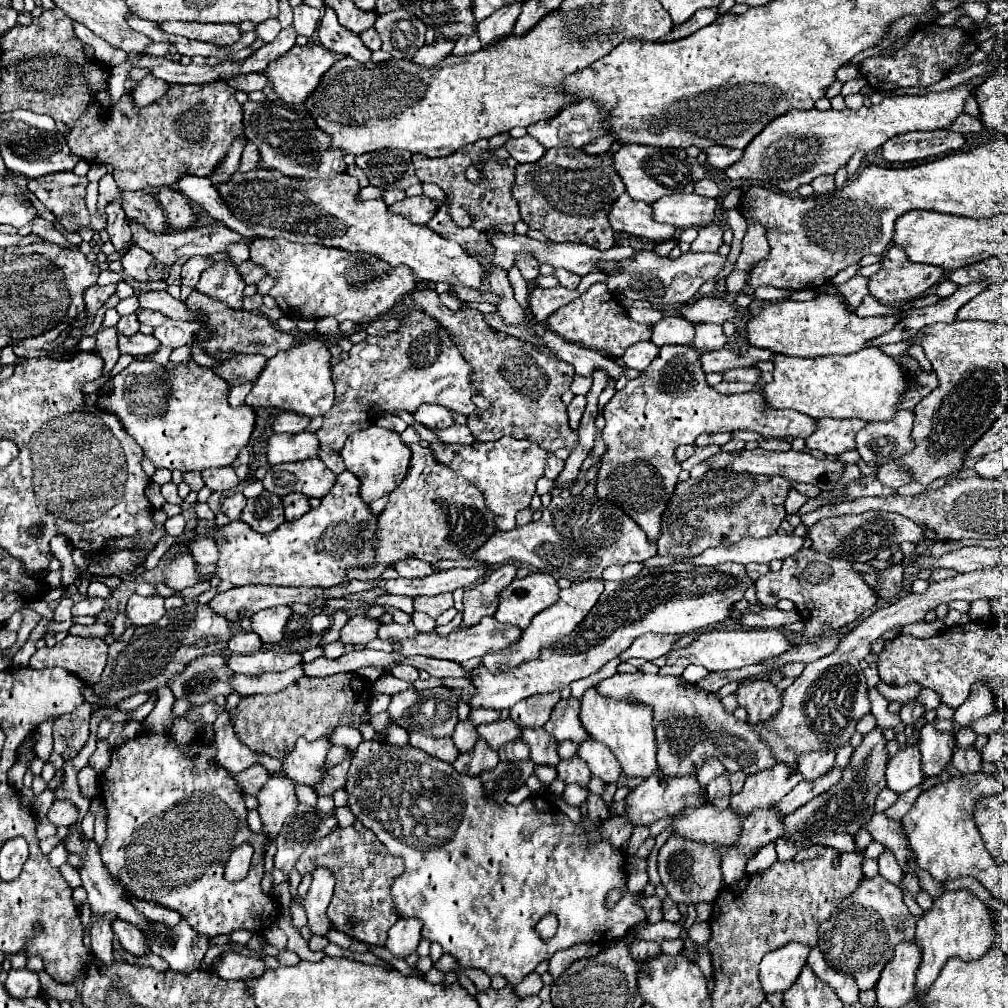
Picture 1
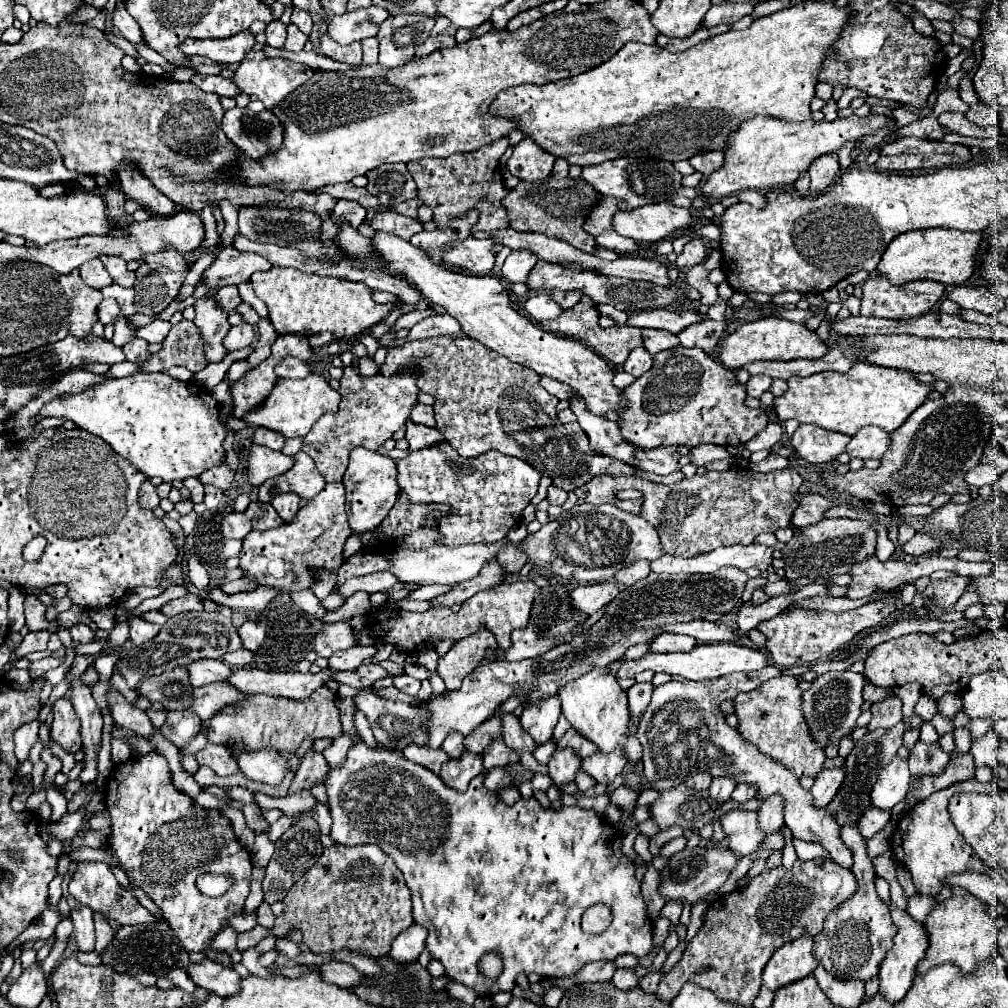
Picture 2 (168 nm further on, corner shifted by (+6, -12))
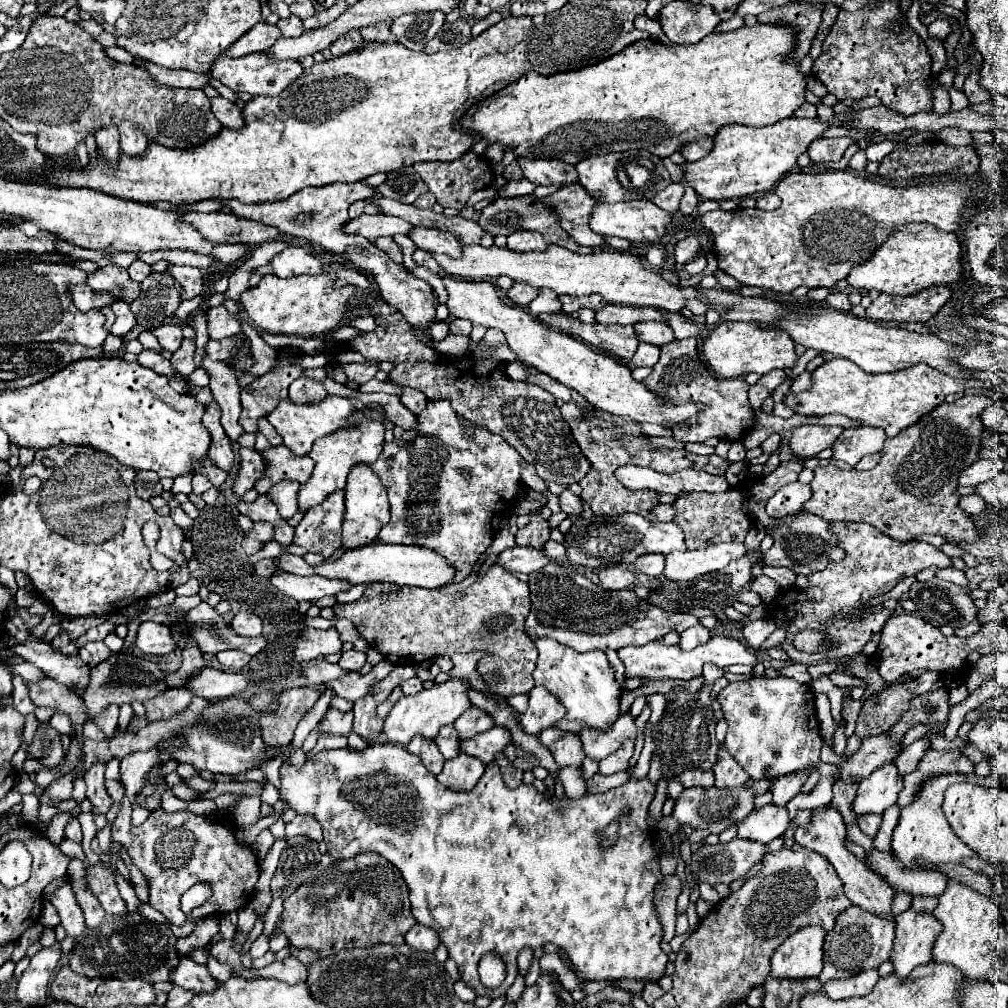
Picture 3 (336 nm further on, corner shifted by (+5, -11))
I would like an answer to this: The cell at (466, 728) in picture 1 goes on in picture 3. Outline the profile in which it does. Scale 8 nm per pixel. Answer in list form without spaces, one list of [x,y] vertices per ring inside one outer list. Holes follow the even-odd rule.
[[[447,725],[447,727],[443,727],[443,729],[439,731],[435,743],[437,743],[437,747],[439,747],[439,751],[443,753],[445,759],[453,759],[453,757],[457,757],[457,753],[459,753],[461,739],[457,737],[457,731],[455,731],[451,725]]]

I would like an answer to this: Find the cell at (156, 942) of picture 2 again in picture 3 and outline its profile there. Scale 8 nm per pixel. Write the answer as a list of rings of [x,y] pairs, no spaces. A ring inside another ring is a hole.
[[[135,913],[125,915],[105,915],[101,927],[89,929],[83,939],[75,941],[73,953],[69,957],[69,965],[73,971],[85,977],[115,977],[115,979],[143,979],[143,981],[169,981],[173,969],[179,965],[179,953],[175,949],[177,937],[165,923],[139,919],[135,923]]]

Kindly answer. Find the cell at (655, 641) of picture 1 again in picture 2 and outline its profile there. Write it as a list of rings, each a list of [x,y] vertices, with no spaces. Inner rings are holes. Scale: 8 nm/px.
[[[660,634],[652,642],[652,652],[690,652],[698,642],[692,636]]]

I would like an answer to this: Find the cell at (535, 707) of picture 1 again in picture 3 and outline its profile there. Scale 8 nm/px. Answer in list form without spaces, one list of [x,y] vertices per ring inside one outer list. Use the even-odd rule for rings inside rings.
[[[533,687],[529,691],[527,711],[521,715],[521,727],[529,735],[539,737],[543,729],[557,725],[565,717],[565,707],[545,687]]]

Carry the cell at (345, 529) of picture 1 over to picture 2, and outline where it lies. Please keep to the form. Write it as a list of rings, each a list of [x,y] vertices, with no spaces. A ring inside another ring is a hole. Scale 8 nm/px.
[[[326,484],[318,496],[298,510],[292,522],[266,532],[252,530],[248,538],[244,538],[240,568],[244,568],[248,576],[254,576],[262,586],[282,592],[304,590],[316,582],[312,568],[336,572],[342,566],[342,548],[348,534],[352,534],[352,530],[346,520],[344,484]]]

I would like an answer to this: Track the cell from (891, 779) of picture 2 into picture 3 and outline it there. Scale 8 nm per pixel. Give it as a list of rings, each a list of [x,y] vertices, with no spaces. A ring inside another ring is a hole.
[[[885,763],[859,783],[857,797],[853,801],[853,811],[857,815],[883,813],[897,803],[901,785],[903,777],[901,773],[897,773],[897,767],[893,763]]]

